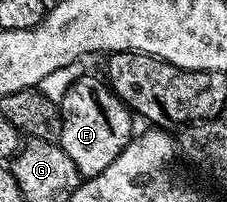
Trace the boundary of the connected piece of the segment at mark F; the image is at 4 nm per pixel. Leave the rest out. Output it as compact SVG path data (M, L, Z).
M83 73L64 93L60 110L62 112L62 137L60 146L68 157L72 157L72 165L76 165L79 176L89 177L98 175L120 153L132 138L130 131L130 119L132 112L126 104L118 100L117 95L110 90L109 86L101 78L93 79L89 73Z

